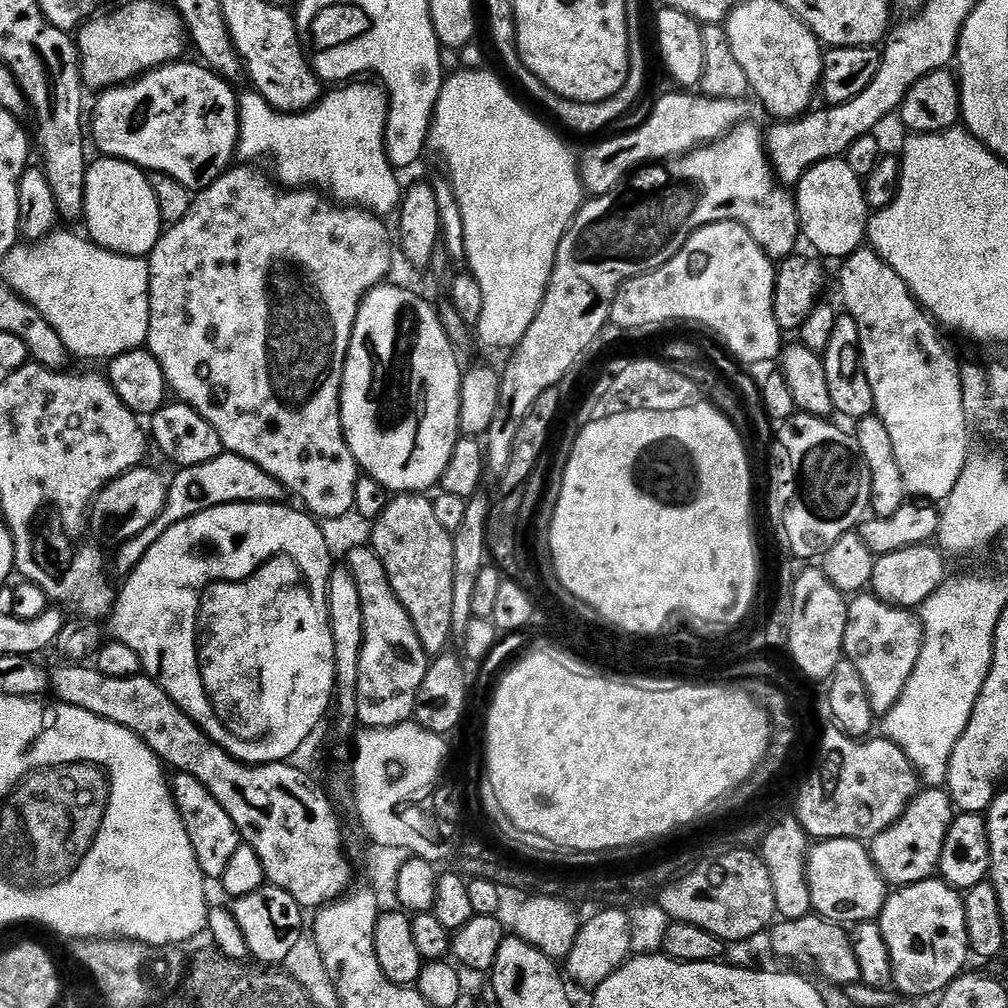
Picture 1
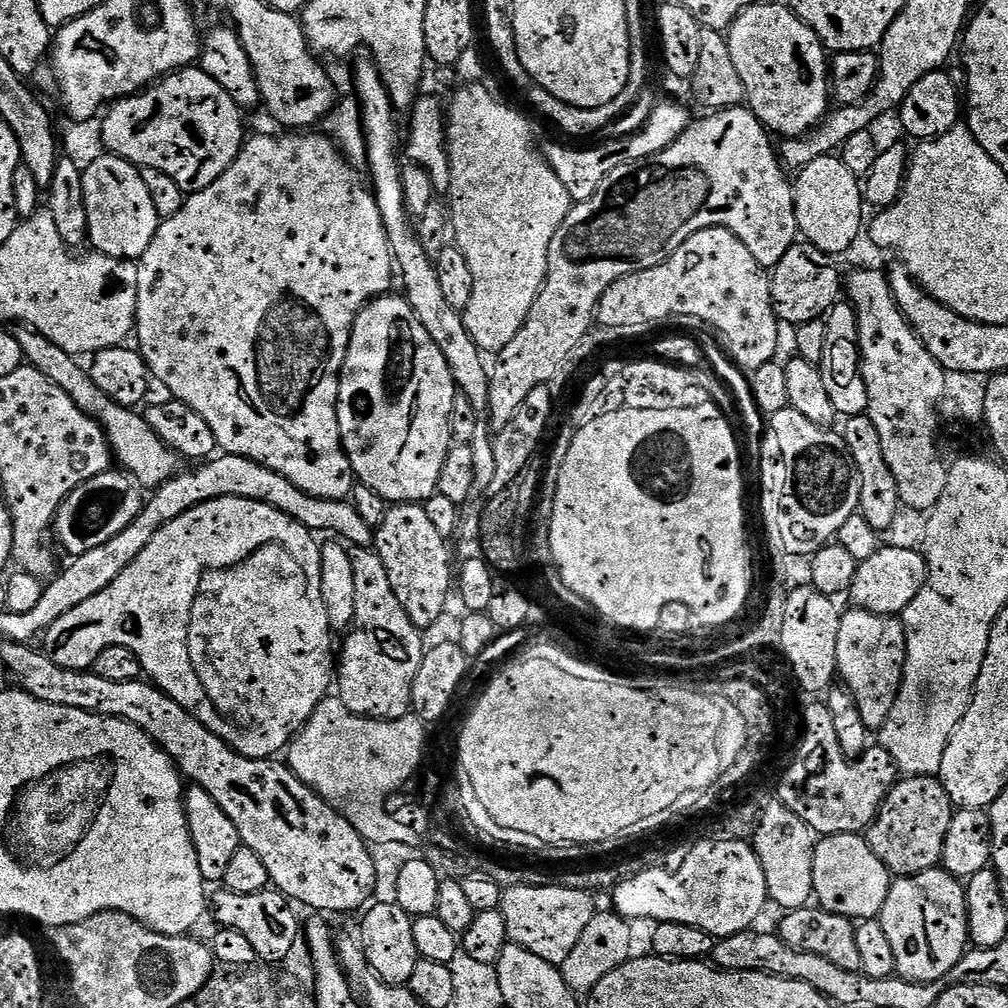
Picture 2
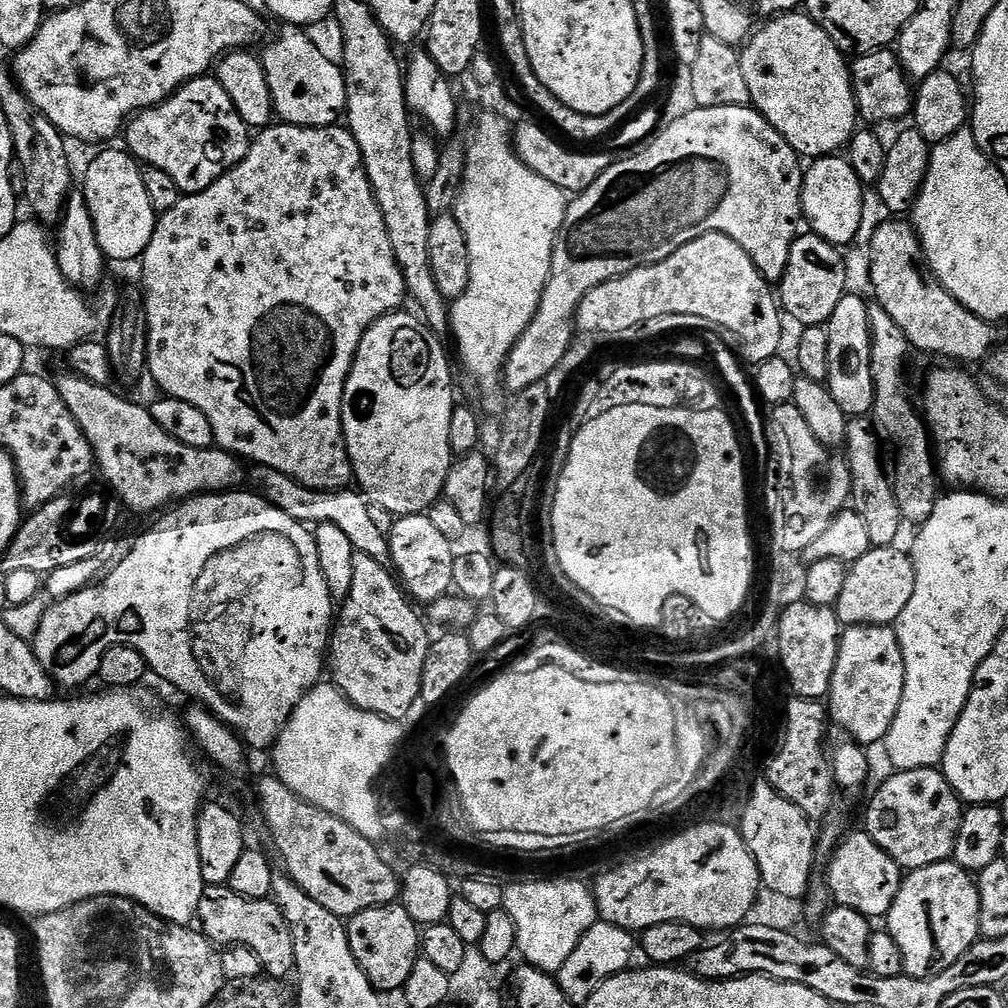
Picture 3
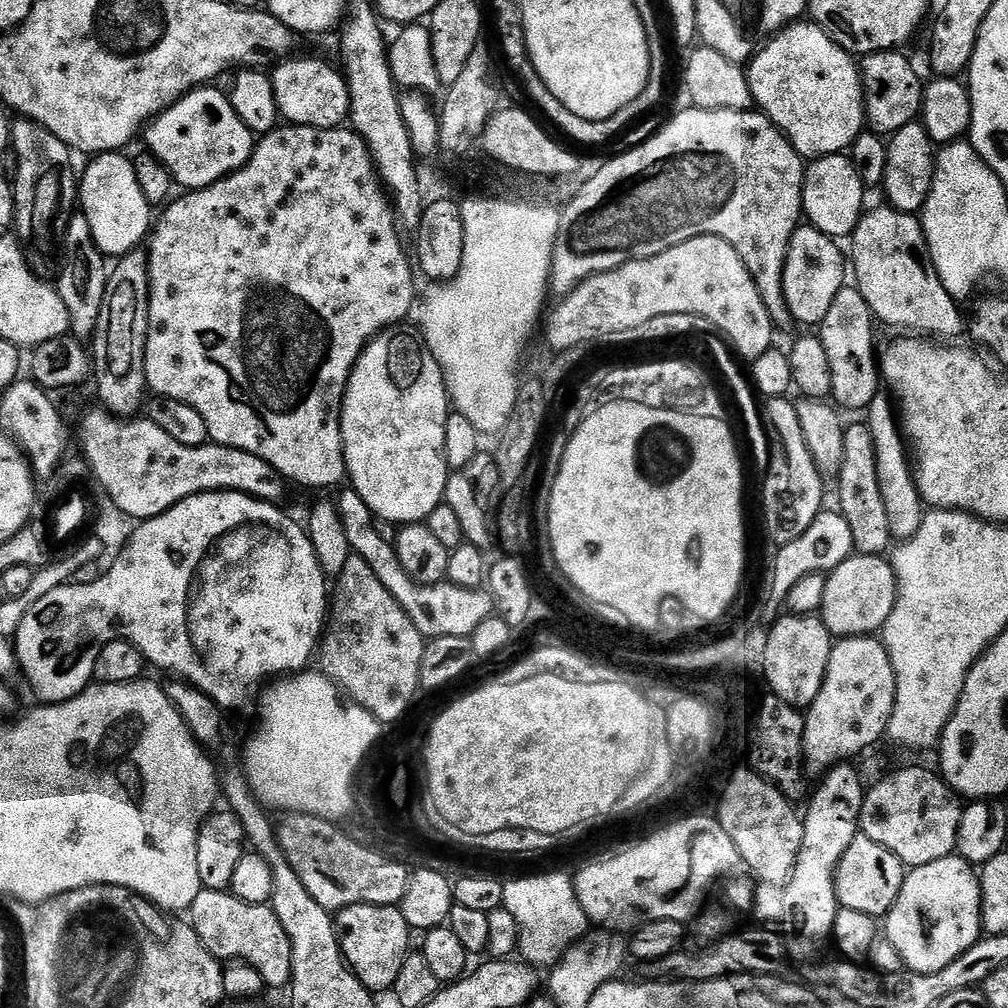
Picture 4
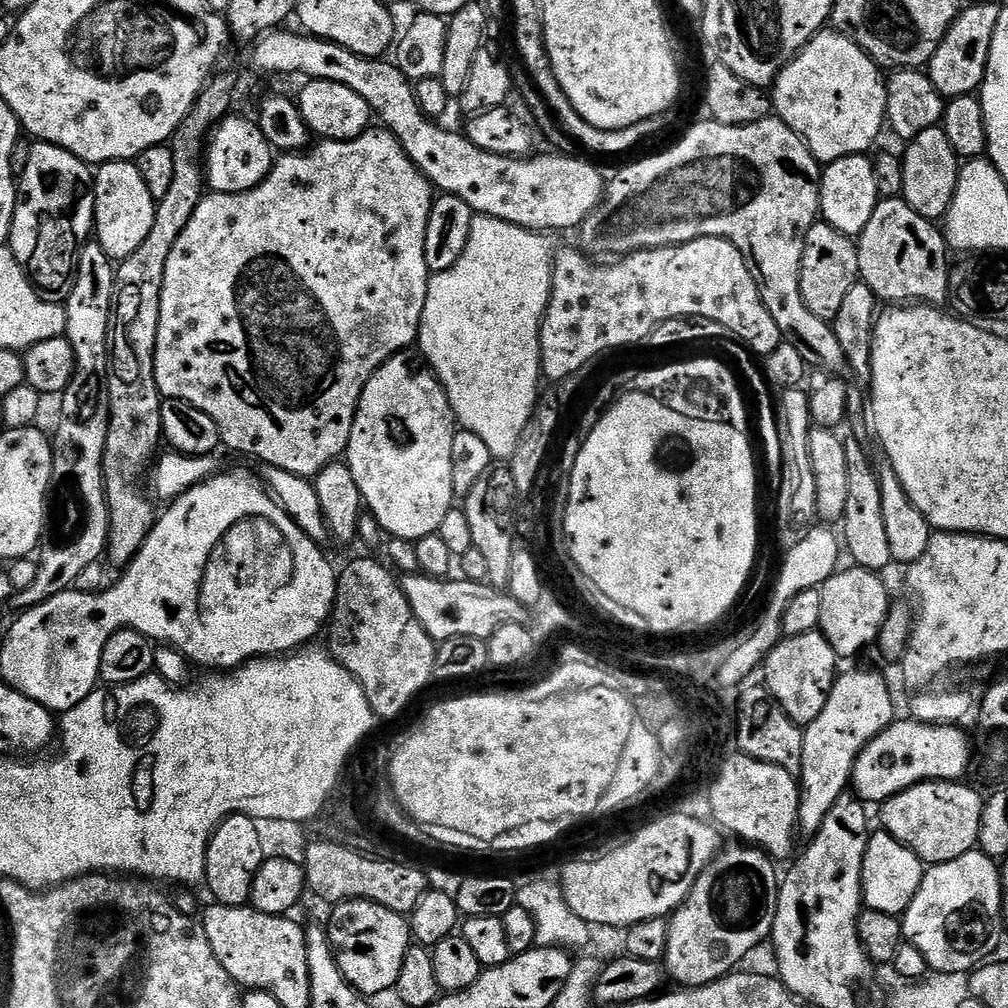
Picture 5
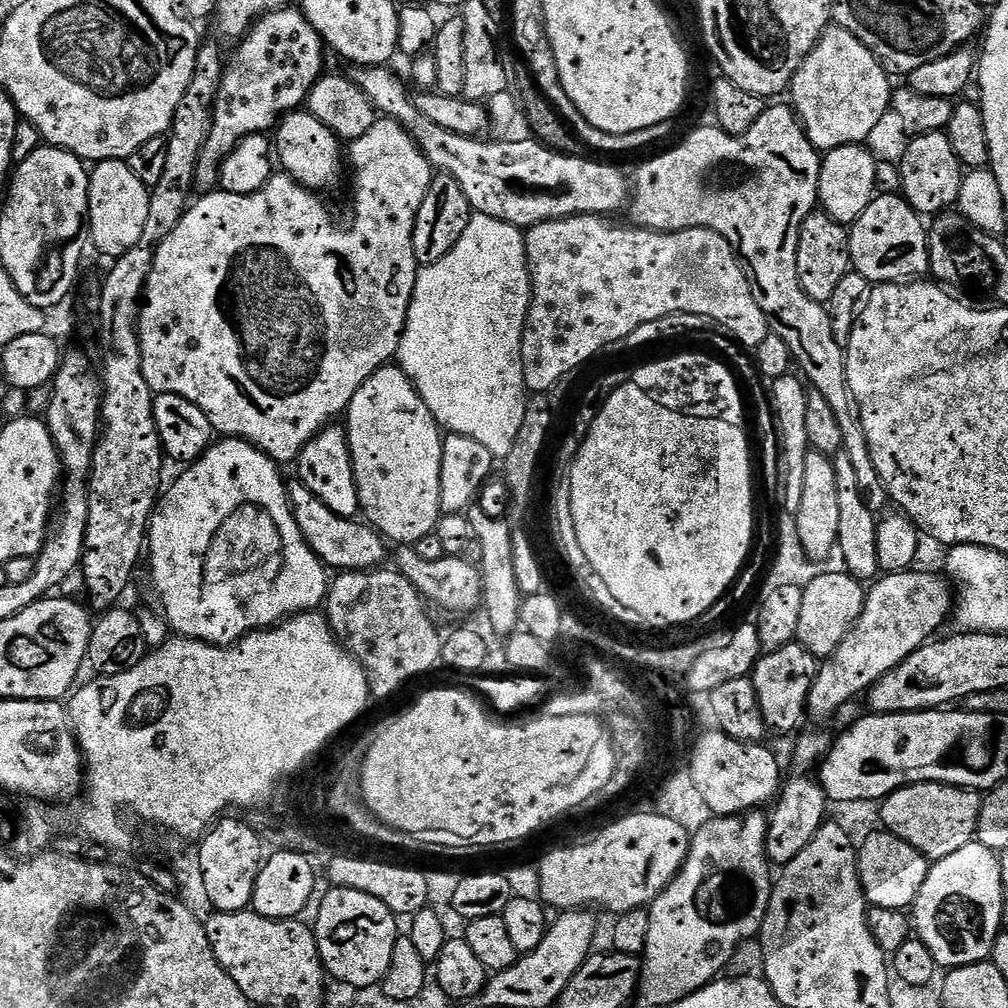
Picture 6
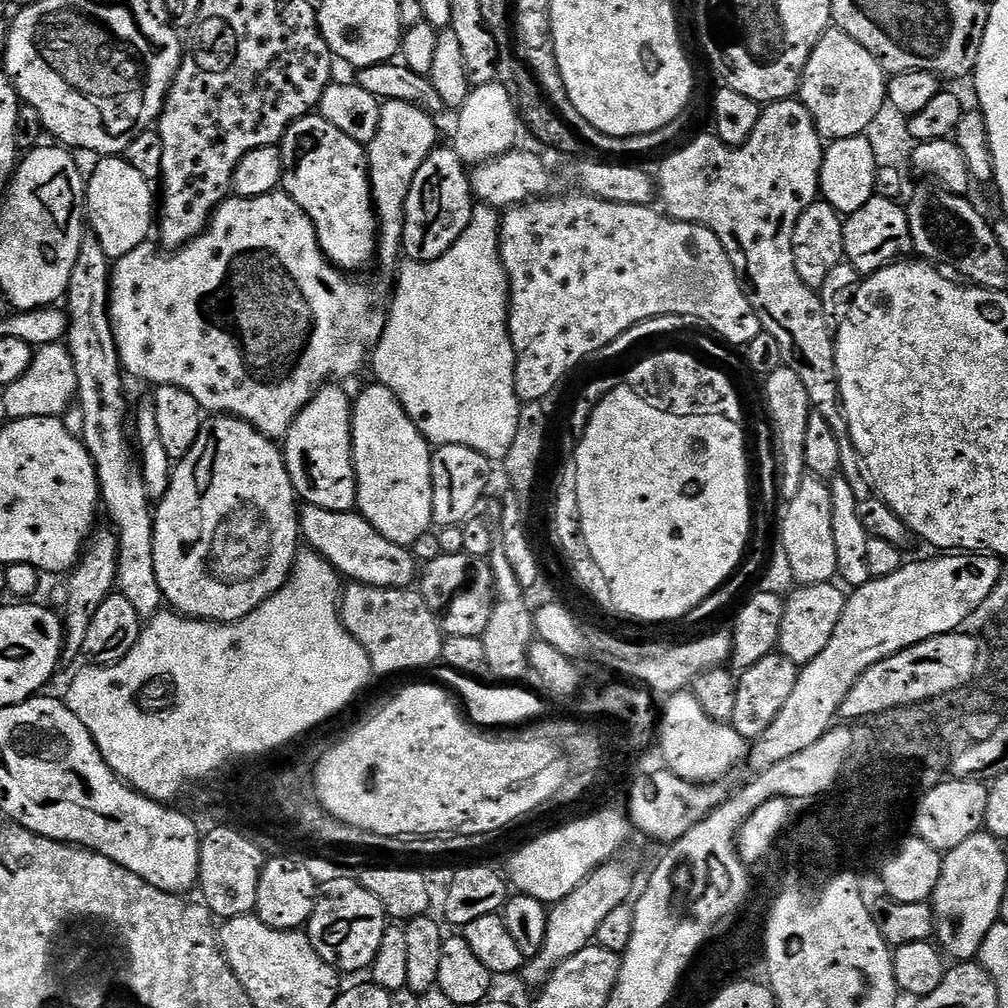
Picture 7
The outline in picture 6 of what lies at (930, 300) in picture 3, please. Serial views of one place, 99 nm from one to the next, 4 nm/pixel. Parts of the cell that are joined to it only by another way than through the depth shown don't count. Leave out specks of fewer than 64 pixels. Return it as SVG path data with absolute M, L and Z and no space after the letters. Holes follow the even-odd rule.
M900 194L877 195L866 206L866 210L851 225L848 233L848 254L851 267L858 275L873 285L908 282L913 278L924 278L928 272L928 229L922 216L915 211Z

